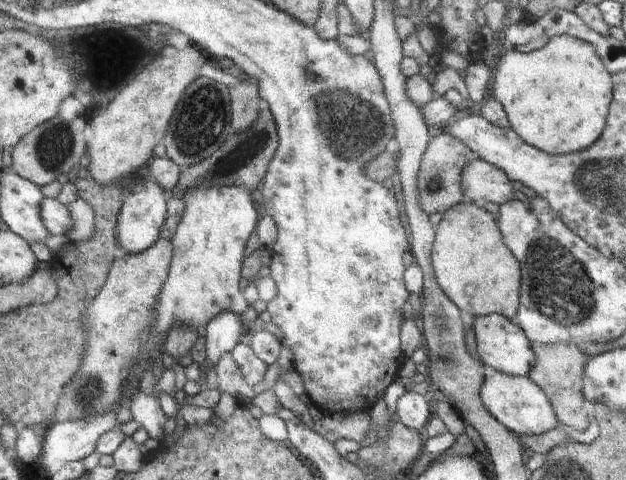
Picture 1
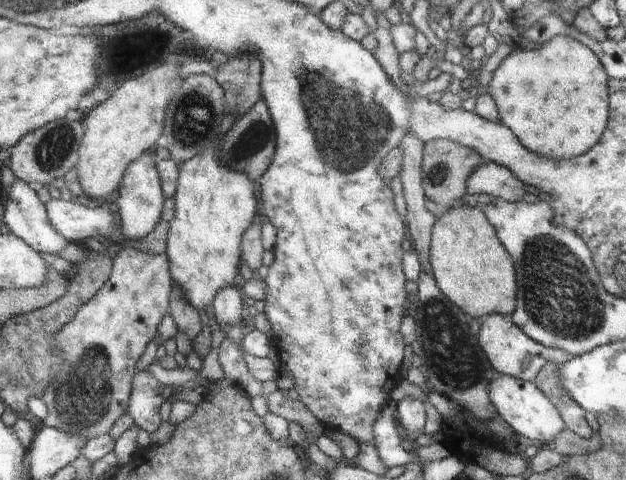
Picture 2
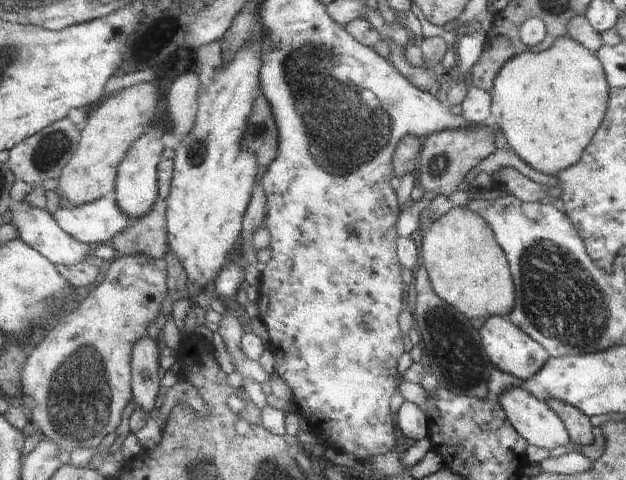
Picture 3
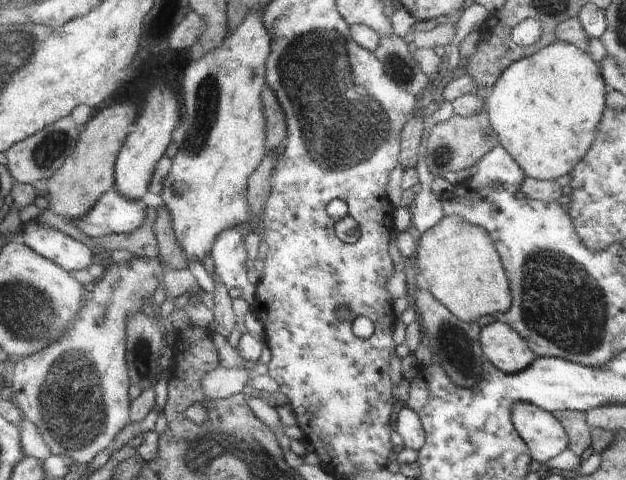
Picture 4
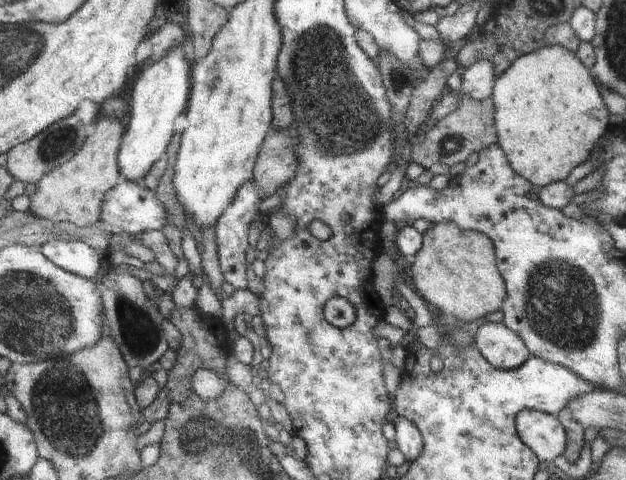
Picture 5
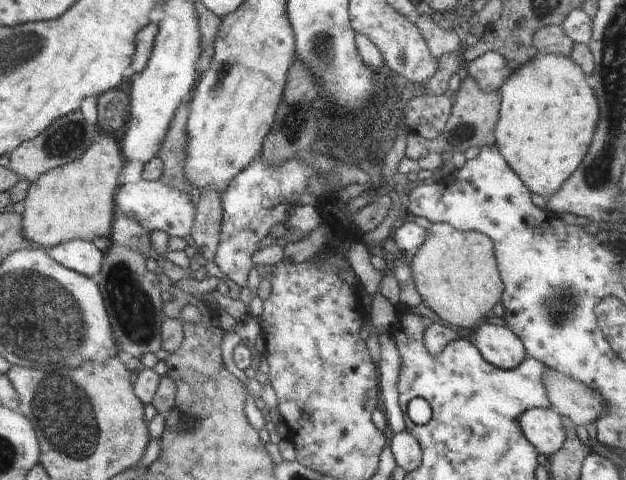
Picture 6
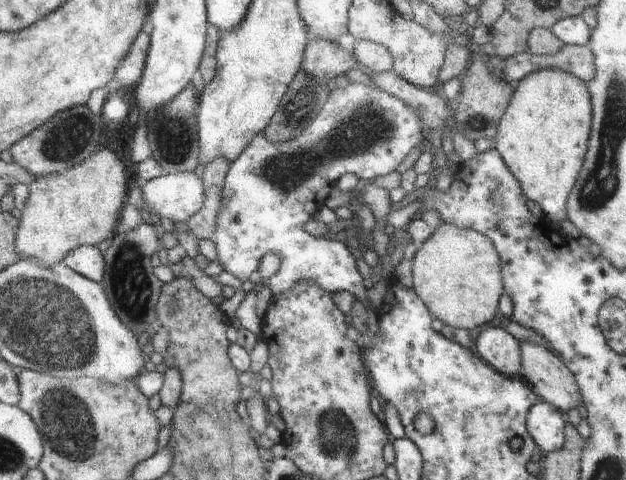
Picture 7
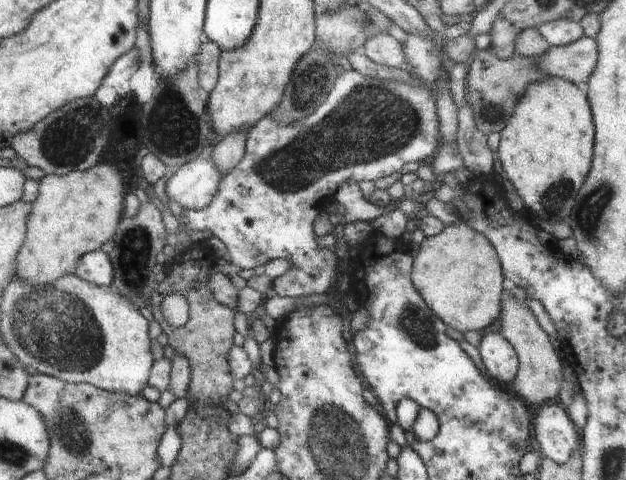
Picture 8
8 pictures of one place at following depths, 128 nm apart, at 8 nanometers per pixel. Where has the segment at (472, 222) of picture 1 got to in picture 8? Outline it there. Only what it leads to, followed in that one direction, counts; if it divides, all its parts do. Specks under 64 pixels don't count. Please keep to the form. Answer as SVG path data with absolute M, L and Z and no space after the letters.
M459 221L445 226L436 236L426 237L414 258L412 282L416 292L448 326L462 333L484 330L500 316L504 276L500 270L501 259L492 245L480 231Z

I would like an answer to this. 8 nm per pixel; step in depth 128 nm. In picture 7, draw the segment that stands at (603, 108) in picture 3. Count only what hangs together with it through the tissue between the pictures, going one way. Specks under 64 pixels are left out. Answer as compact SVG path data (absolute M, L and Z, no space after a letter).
M544 69L521 79L515 88L504 117L501 119L495 150L518 180L528 201L540 207L550 221L567 219L567 199L574 189L589 146L592 119L592 98L588 82L558 69Z

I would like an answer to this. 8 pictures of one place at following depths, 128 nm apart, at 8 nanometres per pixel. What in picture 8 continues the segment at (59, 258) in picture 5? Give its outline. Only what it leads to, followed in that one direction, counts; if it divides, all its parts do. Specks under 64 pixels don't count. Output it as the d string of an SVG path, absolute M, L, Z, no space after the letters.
M102 249L84 254L76 272L80 278L100 286L112 286L115 282L116 271L111 255Z

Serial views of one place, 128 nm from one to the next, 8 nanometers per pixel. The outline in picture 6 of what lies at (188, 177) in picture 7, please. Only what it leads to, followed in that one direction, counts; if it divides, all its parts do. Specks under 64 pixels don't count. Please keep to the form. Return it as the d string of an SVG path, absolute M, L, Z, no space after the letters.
M142 179L136 183L126 183L121 185L116 192L116 219L127 217L135 220L148 231L163 230L171 237L180 237L186 240L187 236L192 236L196 222L196 202L192 194L174 188L167 182L161 180L149 181Z

